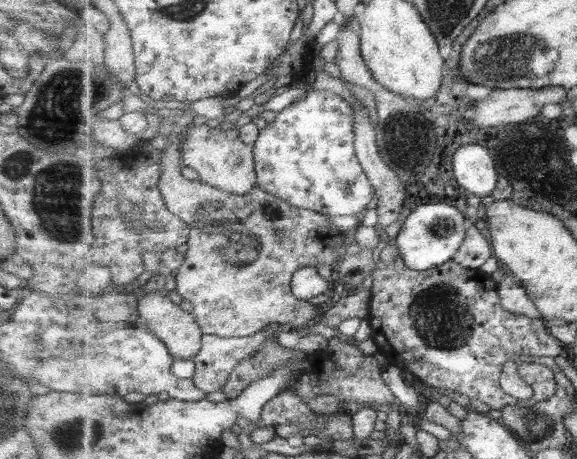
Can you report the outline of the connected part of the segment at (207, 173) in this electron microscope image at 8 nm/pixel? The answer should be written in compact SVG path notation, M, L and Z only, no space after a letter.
M204 122L199 126L191 125L181 143L181 150L183 164L196 171L201 182L238 196L249 195L259 186L254 145L245 144L239 138L237 128L220 130Z

